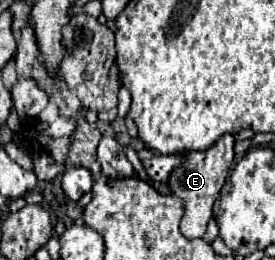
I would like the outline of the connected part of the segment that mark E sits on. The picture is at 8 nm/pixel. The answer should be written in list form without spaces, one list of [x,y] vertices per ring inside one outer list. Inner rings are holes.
[[[226,133],[210,149],[184,151],[182,163],[172,169],[166,183],[172,189],[172,195],[182,199],[182,203],[184,203],[184,217],[180,221],[180,231],[186,239],[202,239],[204,237],[206,225],[212,219],[212,205],[218,199],[218,193],[228,177],[228,169],[234,161],[234,143],[236,143],[234,135]]]

